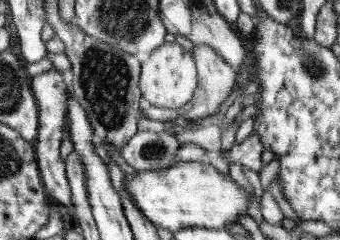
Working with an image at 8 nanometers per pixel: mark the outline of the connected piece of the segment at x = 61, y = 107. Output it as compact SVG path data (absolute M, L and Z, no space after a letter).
M52 68L31 78L30 86L38 103L38 129L37 139L37 161L40 162L41 173L44 174L45 185L51 196L58 203L63 204L69 210L69 214L74 217L74 207L72 207L72 188L68 181L66 165L59 155L59 145L65 135L65 119L67 119L67 83L63 81L63 75Z

